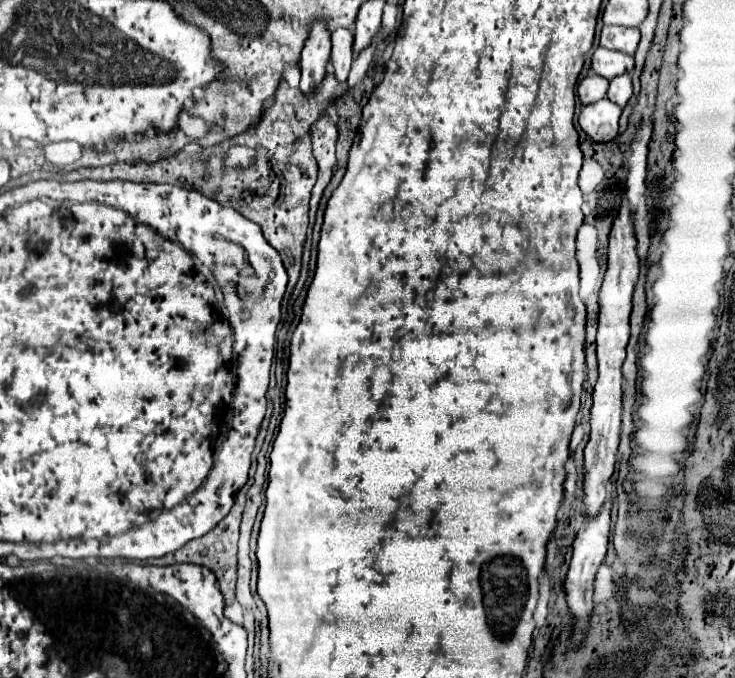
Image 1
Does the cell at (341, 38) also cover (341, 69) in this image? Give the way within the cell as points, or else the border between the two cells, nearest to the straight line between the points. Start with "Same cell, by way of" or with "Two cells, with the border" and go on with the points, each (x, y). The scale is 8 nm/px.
Same cell, by way of (342, 54)

